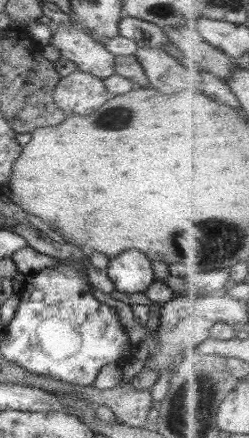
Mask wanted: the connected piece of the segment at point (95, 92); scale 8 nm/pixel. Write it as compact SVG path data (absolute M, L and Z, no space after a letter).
M73 71L65 77L61 77L57 81L57 84L54 86L54 91L52 92L53 102L63 112L81 116L93 113L93 111L99 109L99 107L112 96L110 92L105 90L102 79L79 71Z

